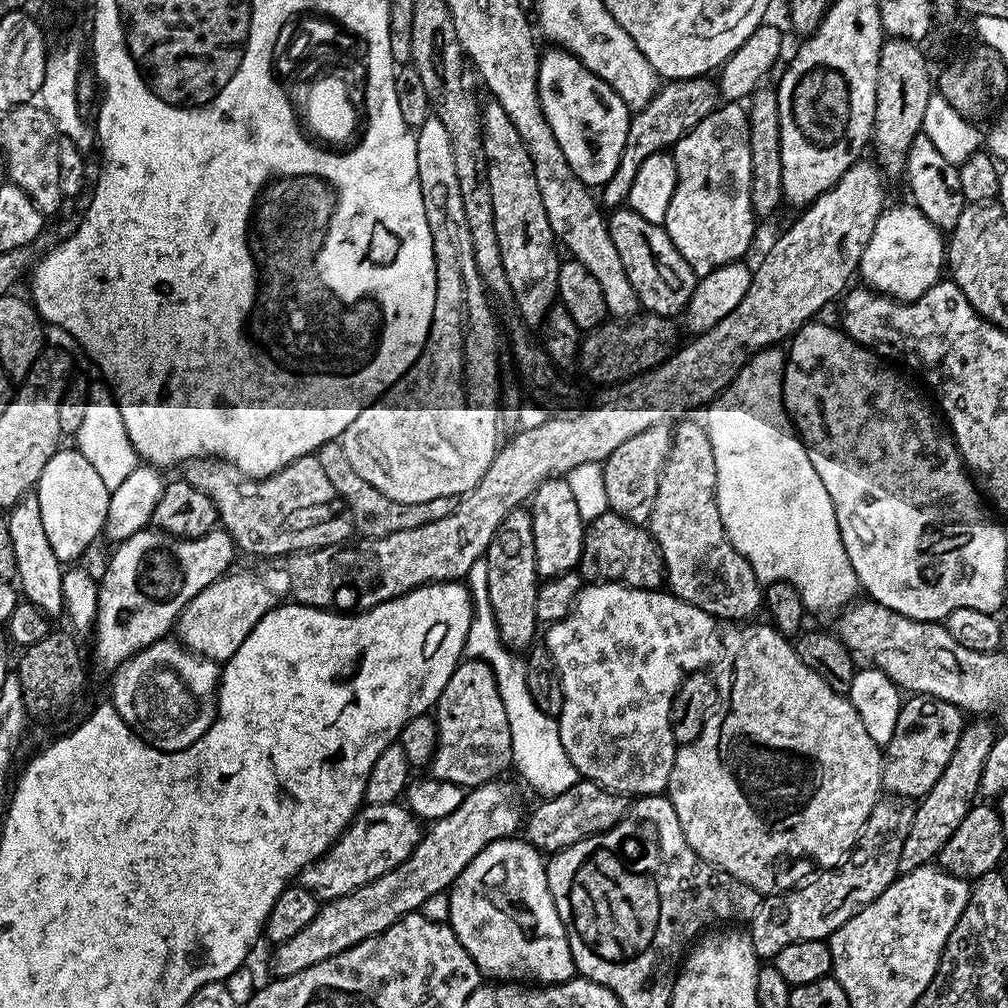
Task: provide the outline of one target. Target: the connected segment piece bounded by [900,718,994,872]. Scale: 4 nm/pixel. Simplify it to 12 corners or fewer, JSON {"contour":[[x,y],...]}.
{"contour":[[993,725],[965,727],[916,804],[901,872],[933,863],[980,791]]}

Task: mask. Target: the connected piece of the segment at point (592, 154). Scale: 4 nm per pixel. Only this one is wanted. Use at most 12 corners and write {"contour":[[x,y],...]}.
{"contour":[[559,46],[538,98],[574,174],[618,170],[630,109]]}

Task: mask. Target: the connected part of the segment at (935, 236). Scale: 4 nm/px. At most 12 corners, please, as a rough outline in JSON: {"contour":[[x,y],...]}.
{"contour":[[911,203],[885,207],[858,276],[893,300],[942,276],[946,236]]}

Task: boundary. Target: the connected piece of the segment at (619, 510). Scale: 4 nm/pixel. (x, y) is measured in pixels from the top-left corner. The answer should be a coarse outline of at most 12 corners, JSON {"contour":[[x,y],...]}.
{"contour":[[650,426],[603,461],[608,511],[647,525],[673,429]]}

